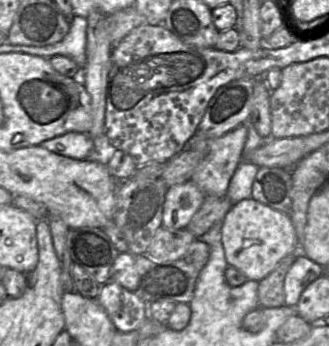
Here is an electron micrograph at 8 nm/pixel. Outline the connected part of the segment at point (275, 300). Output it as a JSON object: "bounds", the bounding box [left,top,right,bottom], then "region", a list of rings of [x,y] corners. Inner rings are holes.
{"bounds":[258,253,297,308],"region":[[[293,253],[284,257],[269,275],[258,282],[260,307],[274,308],[285,305],[284,279],[296,256],[297,253]]]}

